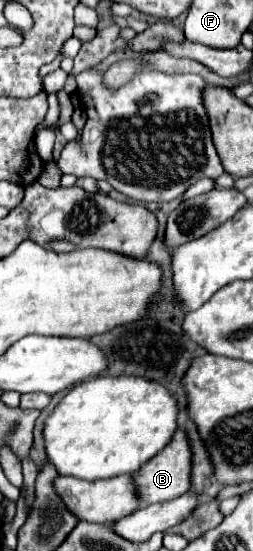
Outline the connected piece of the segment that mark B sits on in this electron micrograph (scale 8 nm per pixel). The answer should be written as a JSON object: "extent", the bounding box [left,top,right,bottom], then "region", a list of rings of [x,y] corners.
{"extent":[136,430,192,504],"region":[[[178,430],[174,440],[152,460],[148,460],[138,472],[136,472],[136,488],[140,494],[140,500],[144,504],[154,504],[154,502],[166,502],[174,500],[190,490],[190,478],[192,478],[192,450],[190,450],[190,440],[184,430]]]}

